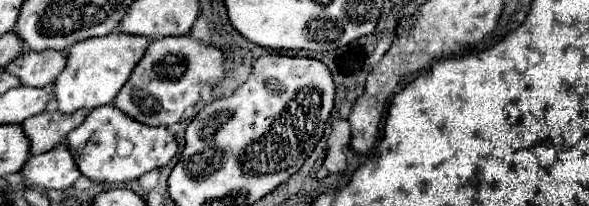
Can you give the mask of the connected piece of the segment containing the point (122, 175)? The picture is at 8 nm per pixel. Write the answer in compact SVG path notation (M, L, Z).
M113 104L99 106L87 114L81 128L67 136L67 146L79 172L95 182L129 182L149 170L165 166L177 152L177 140L163 126L145 126L127 114L121 114Z

